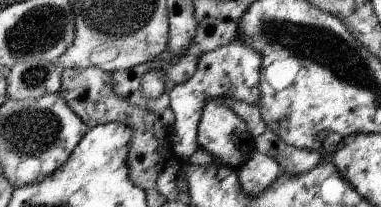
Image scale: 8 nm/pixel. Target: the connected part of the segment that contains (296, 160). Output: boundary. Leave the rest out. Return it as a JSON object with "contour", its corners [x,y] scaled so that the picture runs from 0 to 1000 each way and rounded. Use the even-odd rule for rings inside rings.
{"contour":[[[701,609],[667,667],[672,744],[717,763],[738,807],[738,845],[785,845],[819,821],[845,768],[837,725],[782,715],[743,681],[724,633]]]}

